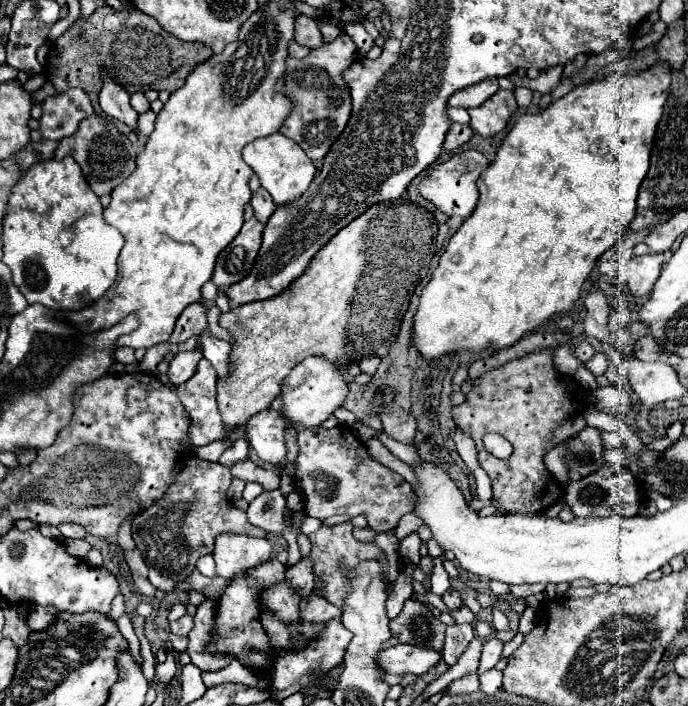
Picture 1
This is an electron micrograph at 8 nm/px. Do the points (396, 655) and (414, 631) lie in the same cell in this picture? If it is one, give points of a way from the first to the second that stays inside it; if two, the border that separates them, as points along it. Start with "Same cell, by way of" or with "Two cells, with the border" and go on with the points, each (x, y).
Two cells, with the border (387, 646), (391, 647), (397, 644), (410, 644), (413, 646), (420, 646), (421, 648), (430, 648), (442, 653)

